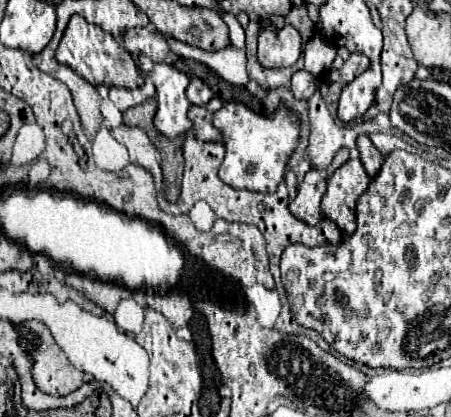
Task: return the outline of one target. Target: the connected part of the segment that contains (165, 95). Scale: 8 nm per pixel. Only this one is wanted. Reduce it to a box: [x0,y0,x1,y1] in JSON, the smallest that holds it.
[150,62,192,138]

